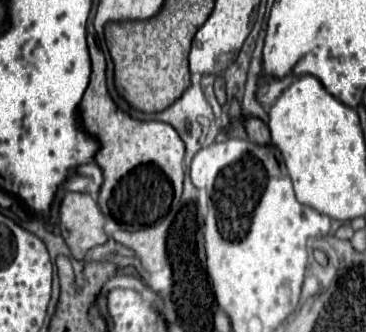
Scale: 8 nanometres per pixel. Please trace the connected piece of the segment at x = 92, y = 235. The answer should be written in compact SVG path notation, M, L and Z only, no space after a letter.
M73 191L63 195L59 207L59 231L63 227L63 239L77 261L83 261L91 247L107 241L103 225L105 217L91 195Z

